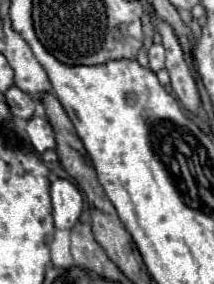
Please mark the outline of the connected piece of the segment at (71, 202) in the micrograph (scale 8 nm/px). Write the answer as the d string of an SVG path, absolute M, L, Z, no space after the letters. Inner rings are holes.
M54 179L50 185L50 197L56 229L70 229L78 221L84 207L80 191L68 179Z

